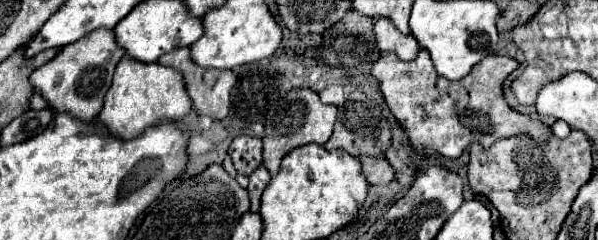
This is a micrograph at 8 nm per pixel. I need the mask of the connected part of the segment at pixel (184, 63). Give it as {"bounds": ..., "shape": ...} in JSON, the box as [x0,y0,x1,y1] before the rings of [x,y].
{"bounds":[161,47,237,119],"shape":[[[179,47],[165,53],[161,61],[167,67],[175,67],[185,75],[187,91],[191,95],[193,107],[201,115],[213,119],[223,119],[229,113],[231,89],[237,83],[237,73],[231,69],[201,69],[191,59],[191,47]]]}

